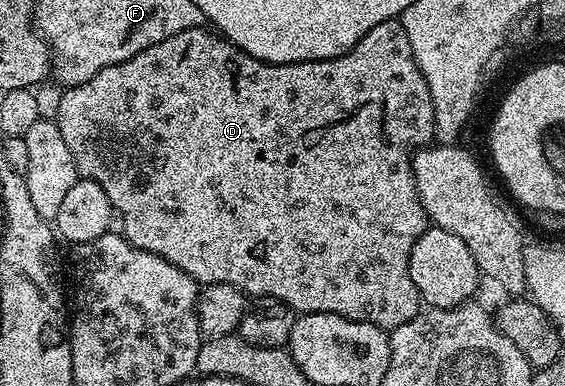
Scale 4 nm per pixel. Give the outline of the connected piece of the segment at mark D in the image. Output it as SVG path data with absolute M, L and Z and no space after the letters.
M395 20L376 24L376 28L372 28L372 32L365 34L347 54L342 54L339 58L316 60L315 62L265 62L246 54L239 46L234 46L226 41L213 29L197 26L188 32L176 32L176 36L168 36L168 40L164 40L160 44L152 44L152 48L132 56L126 62L96 72L96 76L92 76L92 80L79 86L63 89L61 92L63 94L62 99L58 102L56 121L60 128L60 136L64 136L64 144L68 144L68 152L72 152L74 166L81 177L96 180L96 184L100 184L100 188L104 188L104 192L108 192L108 200L112 200L115 215L120 219L120 222L122 218L121 233L136 248L152 252L156 256L168 260L168 264L176 264L176 268L188 272L188 276L192 276L194 281L199 284L232 284L243 294L253 296L255 299L275 298L280 300L299 315L339 314L348 320L381 326L383 330L389 332L395 330L400 324L408 324L408 320L412 320L420 312L418 289L416 284L412 284L412 276L410 275L410 257L416 240L428 229L428 219L420 204L420 196L414 178L413 161L414 155L419 150L431 145L435 141L436 135L434 133L432 92L428 92L428 84L416 64L416 56L412 56L412 44L408 44L408 32L404 32L401 21Z

